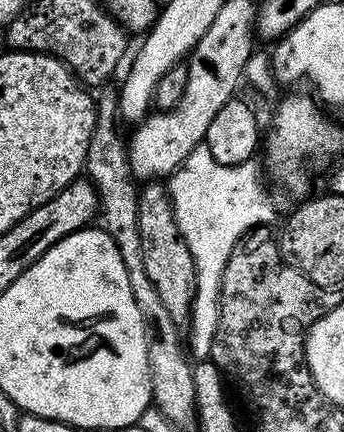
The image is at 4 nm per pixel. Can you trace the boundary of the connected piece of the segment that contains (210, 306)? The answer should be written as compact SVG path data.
M203 143L195 147L184 163L180 163L168 181L180 235L184 235L184 243L188 243L188 251L192 251L192 259L196 263L198 278L188 326L188 349L198 359L206 359L210 355L218 322L220 283L236 243L257 225L273 222L274 201L262 186L264 173L256 162L251 159L239 165L219 163Z

